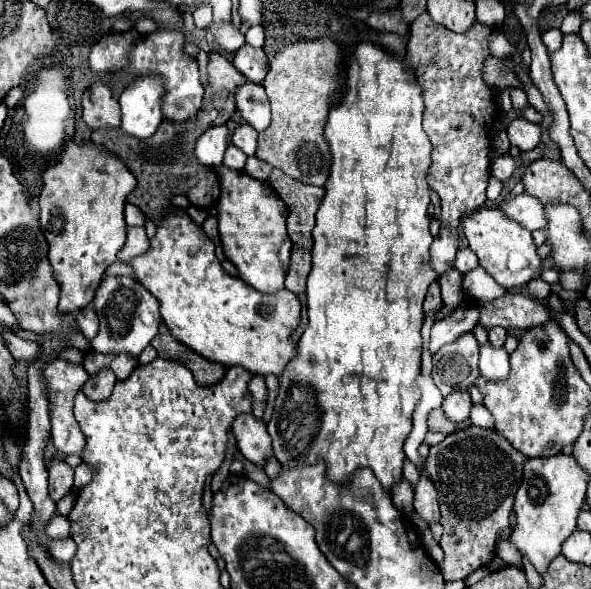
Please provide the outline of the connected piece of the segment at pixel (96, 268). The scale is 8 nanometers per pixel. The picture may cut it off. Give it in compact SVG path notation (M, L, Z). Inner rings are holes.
M93 143L65 145L65 151L51 161L43 173L41 231L49 245L49 263L53 277L61 287L57 309L67 315L87 307L103 279L105 269L117 259L117 251L125 245L123 207L127 195L135 189L135 177L119 159L111 159L103 147Z

